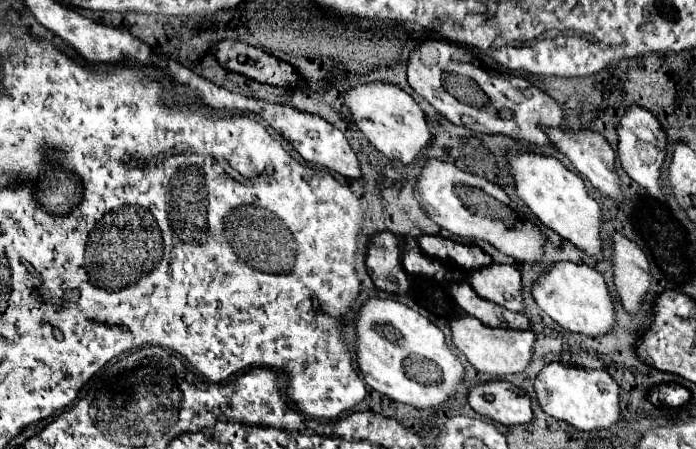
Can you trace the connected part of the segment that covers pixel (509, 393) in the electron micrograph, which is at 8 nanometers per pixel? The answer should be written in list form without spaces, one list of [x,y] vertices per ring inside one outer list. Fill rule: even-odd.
[[[507,381],[479,383],[467,393],[471,409],[483,417],[489,417],[503,425],[529,423],[531,399],[529,395]],[[517,399],[517,401],[515,401]]]

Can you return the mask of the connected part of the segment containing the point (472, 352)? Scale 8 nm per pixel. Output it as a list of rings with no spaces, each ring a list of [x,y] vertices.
[[[457,315],[455,319],[451,319],[449,329],[451,329],[453,345],[467,357],[467,361],[477,371],[491,373],[491,375],[519,373],[519,371],[525,371],[525,367],[531,361],[531,349],[535,341],[533,331],[517,331],[517,329],[503,329],[503,327],[491,329],[471,315]]]

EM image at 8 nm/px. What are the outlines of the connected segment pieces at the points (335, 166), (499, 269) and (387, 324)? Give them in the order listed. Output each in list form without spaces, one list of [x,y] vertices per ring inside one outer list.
[[[267,103],[267,121],[273,125],[277,123],[277,131],[295,147],[295,151],[309,163],[327,167],[343,177],[349,179],[359,179],[361,177],[361,169],[359,169],[359,161],[355,157],[355,153],[351,151],[345,135],[333,127],[331,123],[327,123],[323,117],[319,115],[311,115],[307,111],[299,111],[295,107],[287,107],[287,105],[277,105],[277,103]]]
[[[491,263],[487,267],[473,269],[467,281],[479,297],[491,303],[509,311],[523,311],[525,307],[521,297],[521,273],[513,265]]]
[[[369,297],[355,317],[355,349],[363,379],[393,401],[429,409],[443,405],[463,379],[463,365],[447,347],[437,325],[395,299]]]

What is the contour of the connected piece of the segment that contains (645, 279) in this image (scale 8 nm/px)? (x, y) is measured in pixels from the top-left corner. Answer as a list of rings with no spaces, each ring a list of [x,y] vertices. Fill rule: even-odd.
[[[613,233],[613,283],[617,287],[617,295],[621,305],[627,311],[633,311],[641,305],[649,285],[651,285],[651,269],[643,251],[623,237],[621,233]]]

